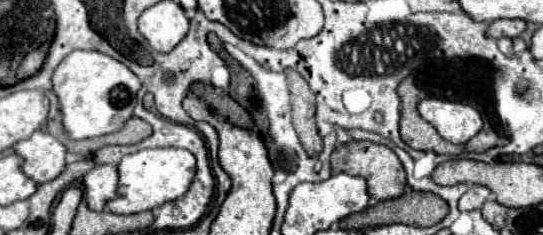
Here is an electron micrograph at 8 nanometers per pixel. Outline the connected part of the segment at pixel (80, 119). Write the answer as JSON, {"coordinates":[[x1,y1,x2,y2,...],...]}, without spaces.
{"coordinates":[[74,50,68,54,52,76,54,92,64,114,64,130,74,140,96,138,120,130,132,116,136,92,140,90,138,76,116,58,96,50]]}

